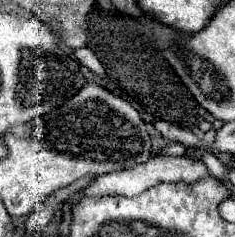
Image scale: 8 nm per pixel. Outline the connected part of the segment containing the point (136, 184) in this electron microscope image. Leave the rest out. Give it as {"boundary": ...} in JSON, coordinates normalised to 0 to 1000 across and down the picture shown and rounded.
{"boundary":[[[638,662],[638,679],[604,688],[604,696],[579,696],[570,713],[528,713],[528,722],[485,722],[485,730],[451,730],[451,738],[426,738],[400,755],[391,781],[374,781],[357,797],[357,814],[340,823],[340,840],[357,823],[383,823],[383,831],[409,831],[409,823],[536,823],[536,831],[570,831],[672,772],[757,772],[757,764],[783,764],[783,772],[826,772],[826,764],[851,764],[851,755],[877,755],[877,747],[902,747],[885,705],[860,688],[860,679],[834,679],[834,671],[800,671],[800,662]]]}

